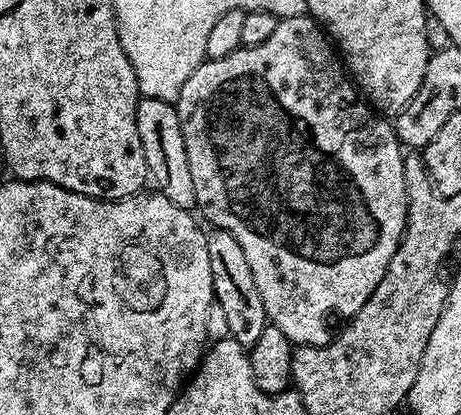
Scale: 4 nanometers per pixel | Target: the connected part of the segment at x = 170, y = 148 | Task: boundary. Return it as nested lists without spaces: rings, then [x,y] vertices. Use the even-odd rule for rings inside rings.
[[[142,97],[137,106],[137,138],[145,150],[145,162],[152,173],[159,175],[161,191],[177,206],[195,208],[193,178],[189,175],[189,160],[185,154],[185,138],[181,134],[179,109],[175,104],[161,102],[157,98]]]

